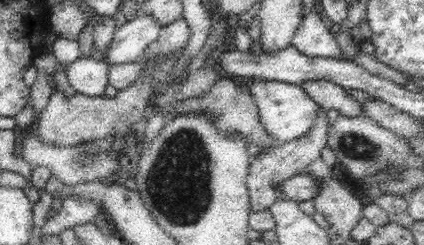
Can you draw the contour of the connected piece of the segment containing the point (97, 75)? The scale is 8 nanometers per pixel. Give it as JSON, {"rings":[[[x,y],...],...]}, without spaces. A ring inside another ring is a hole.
{"rings":[[[90,56],[81,57],[65,68],[71,88],[88,97],[101,97],[107,86],[109,70],[105,61],[97,61]]]}

